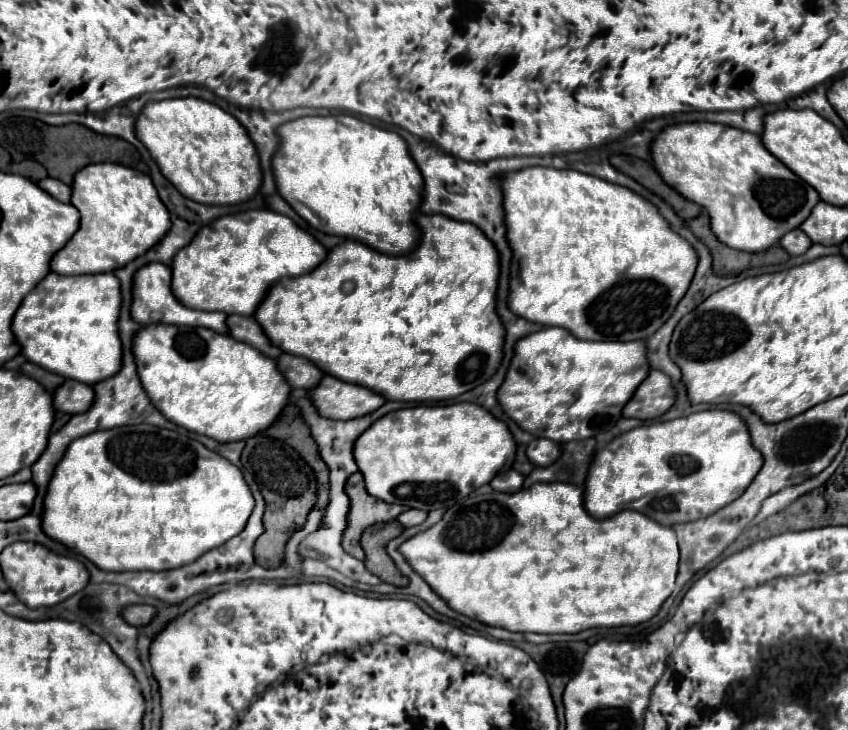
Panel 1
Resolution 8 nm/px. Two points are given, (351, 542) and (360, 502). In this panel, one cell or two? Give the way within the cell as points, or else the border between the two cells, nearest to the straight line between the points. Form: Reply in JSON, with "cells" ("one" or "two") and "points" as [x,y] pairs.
{"cells":"one","points":[[357,522]]}

